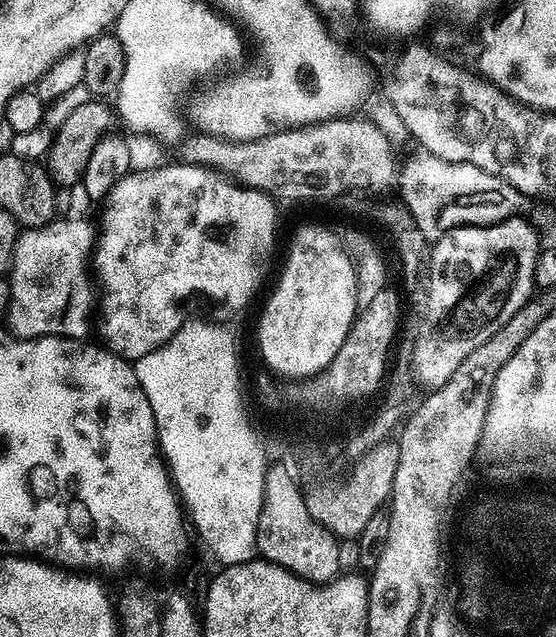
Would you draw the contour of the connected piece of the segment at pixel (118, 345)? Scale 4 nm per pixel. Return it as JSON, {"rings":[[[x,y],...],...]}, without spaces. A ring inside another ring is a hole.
{"rings":[[[164,164],[161,168],[148,168],[145,172],[132,170],[121,177],[109,190],[107,199],[103,201],[104,230],[99,231],[98,241],[94,249],[94,276],[102,289],[98,300],[98,332],[104,335],[103,343],[109,352],[114,352],[129,362],[141,360],[146,354],[158,350],[165,342],[178,331],[189,319],[188,307],[199,300],[212,304],[218,315],[224,316],[235,308],[244,308],[252,296],[252,260],[260,260],[272,248],[276,240],[276,207],[277,201],[268,193],[258,188],[250,188],[237,182],[229,175],[217,172],[211,166],[203,164]]]}

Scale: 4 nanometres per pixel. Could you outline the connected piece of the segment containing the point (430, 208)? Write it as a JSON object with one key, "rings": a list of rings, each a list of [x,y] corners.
{"rings":[[[416,150],[408,161],[403,161],[399,192],[399,199],[410,210],[416,229],[428,242],[436,241],[452,228],[467,224],[496,224],[505,220],[513,215],[512,203],[518,200],[518,193],[502,178],[486,174],[486,170],[478,170],[478,166],[446,162],[423,150]]]}

